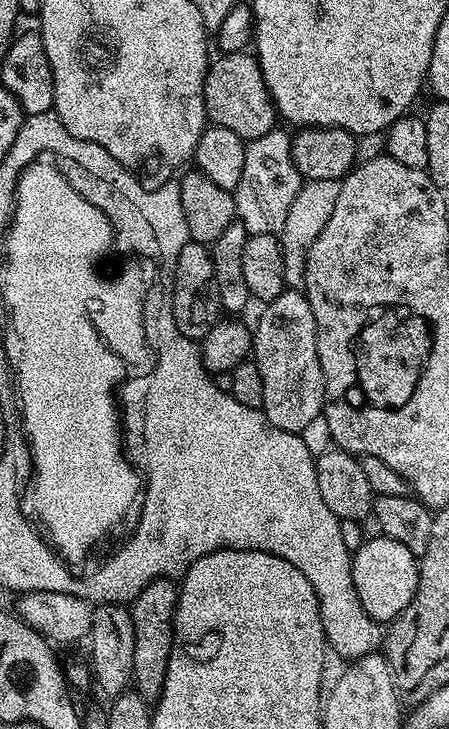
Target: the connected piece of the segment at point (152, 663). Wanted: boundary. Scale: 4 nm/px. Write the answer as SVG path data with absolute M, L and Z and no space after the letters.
M165 578L150 582L131 602L130 611L134 622L134 670L131 687L143 700L155 702L166 682L166 666L170 662L170 650L174 638L176 597L178 584L175 579Z

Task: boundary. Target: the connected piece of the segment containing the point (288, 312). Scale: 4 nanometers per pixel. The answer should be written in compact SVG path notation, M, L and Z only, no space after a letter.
M285 290L281 296L267 301L261 308L264 309L261 310L252 332L251 355L258 366L258 374L262 374L262 411L269 422L278 426L278 430L300 434L305 431L303 428L310 427L315 420L319 421L324 411L324 375L318 362L314 310L310 310L308 297L300 290Z

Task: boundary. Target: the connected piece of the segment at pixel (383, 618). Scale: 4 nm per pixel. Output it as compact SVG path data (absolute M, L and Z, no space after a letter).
M376 534L376 537L365 539L364 545L352 553L352 573L354 574L354 590L358 590L358 602L362 602L362 610L370 614L377 622L391 622L410 606L410 598L414 598L414 590L418 590L420 565L418 557L402 542L390 539L389 536Z

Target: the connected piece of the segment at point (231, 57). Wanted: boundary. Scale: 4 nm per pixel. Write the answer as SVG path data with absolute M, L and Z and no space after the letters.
M247 51L225 52L208 65L204 79L204 114L215 127L234 130L245 142L260 138L278 124L276 104L262 78L255 55Z

